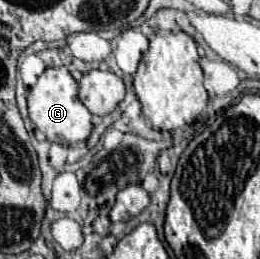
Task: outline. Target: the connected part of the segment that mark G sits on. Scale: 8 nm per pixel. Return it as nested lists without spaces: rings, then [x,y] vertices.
[[[51,66],[47,68],[37,84],[29,90],[27,96],[29,104],[29,118],[37,130],[45,134],[49,142],[57,142],[63,146],[73,146],[77,142],[85,142],[91,134],[91,112],[81,104],[77,98],[77,82],[65,66]]]

